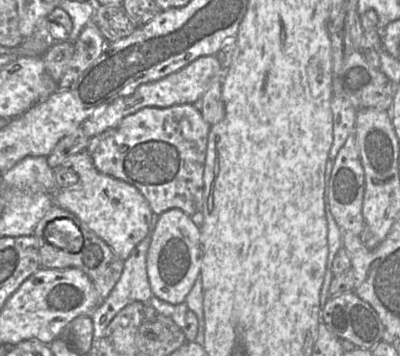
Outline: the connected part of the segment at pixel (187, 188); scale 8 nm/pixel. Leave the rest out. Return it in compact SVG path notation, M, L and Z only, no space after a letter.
M197 105L145 107L126 116L117 127L92 137L86 152L98 171L137 188L154 214L177 208L192 216L203 208L203 174L210 129Z

